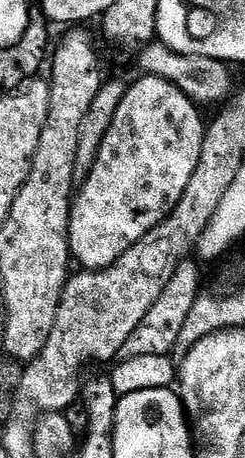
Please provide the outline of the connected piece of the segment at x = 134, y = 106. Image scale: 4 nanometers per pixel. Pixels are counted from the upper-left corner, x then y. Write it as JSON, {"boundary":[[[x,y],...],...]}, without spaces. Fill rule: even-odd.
{"boundary":[[[142,76],[140,80],[133,87],[132,85],[127,89],[126,94],[120,100],[120,104],[116,108],[116,116],[112,120],[112,124],[108,128],[106,135],[104,136],[100,148],[98,149],[98,155],[96,160],[91,162],[88,167],[88,173],[86,179],[81,179],[80,185],[77,187],[76,193],[72,198],[72,205],[70,207],[70,253],[73,261],[78,262],[83,271],[87,270],[103,270],[112,265],[116,260],[120,260],[120,256],[124,252],[128,252],[128,248],[132,248],[135,244],[141,240],[145,234],[152,232],[152,228],[156,228],[168,218],[171,212],[176,208],[176,204],[180,200],[180,196],[184,196],[184,188],[188,188],[188,180],[192,180],[192,172],[196,172],[196,164],[200,164],[200,152],[202,151],[202,145],[204,144],[204,136],[206,135],[207,123],[202,122],[203,111],[199,109],[195,102],[192,101],[188,95],[180,90],[176,83],[168,81],[168,79]],[[144,146],[154,146],[154,160],[146,160],[148,158],[144,152],[148,152],[148,148]]]}

